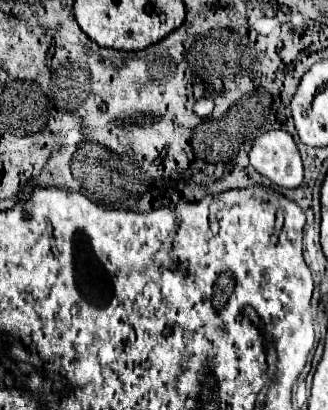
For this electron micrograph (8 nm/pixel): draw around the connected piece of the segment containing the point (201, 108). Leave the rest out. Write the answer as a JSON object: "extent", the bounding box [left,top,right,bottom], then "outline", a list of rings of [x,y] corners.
{"extent":[194,96,214,118],"outline":[[[210,96],[200,98],[200,100],[196,100],[196,104],[194,104],[194,112],[196,112],[198,116],[202,116],[202,118],[210,116],[212,110],[214,110],[214,100],[212,100]]]}

